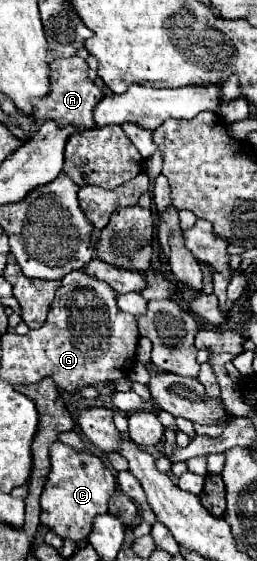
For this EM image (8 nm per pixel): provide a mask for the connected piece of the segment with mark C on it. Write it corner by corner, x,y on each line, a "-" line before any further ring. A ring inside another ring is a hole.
63,442
51,446
51,472
43,490
41,524
69,540
83,540
89,536
95,516
107,512
107,502
115,492
115,476
105,468
101,458
93,454
79,454

